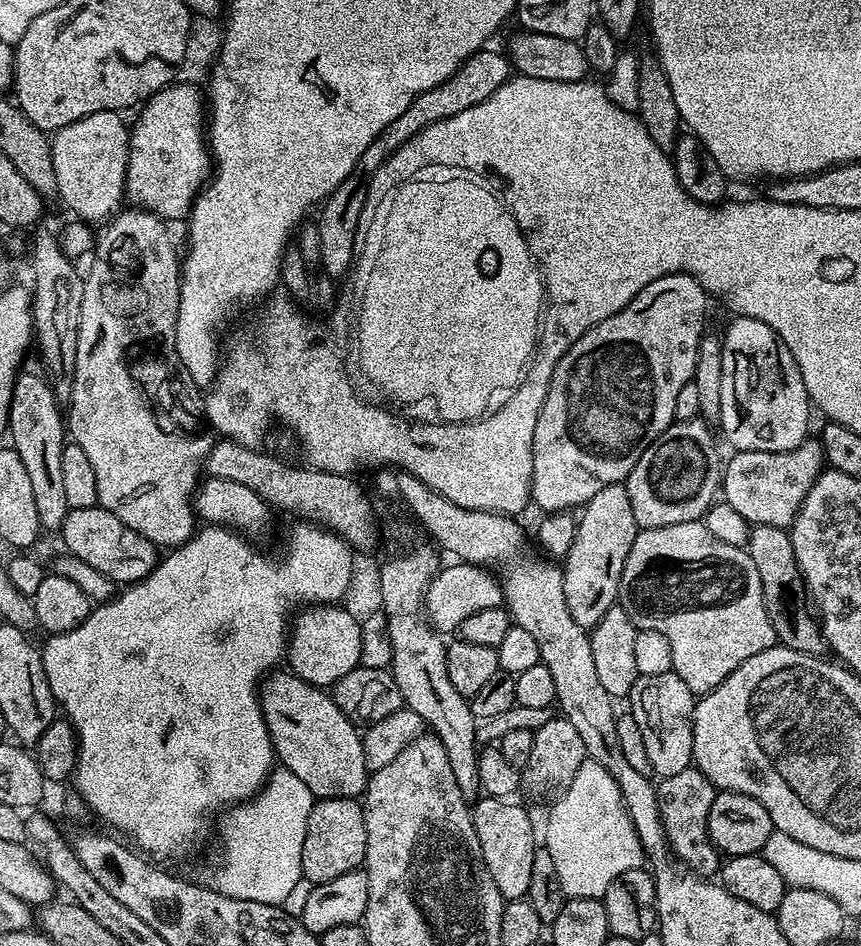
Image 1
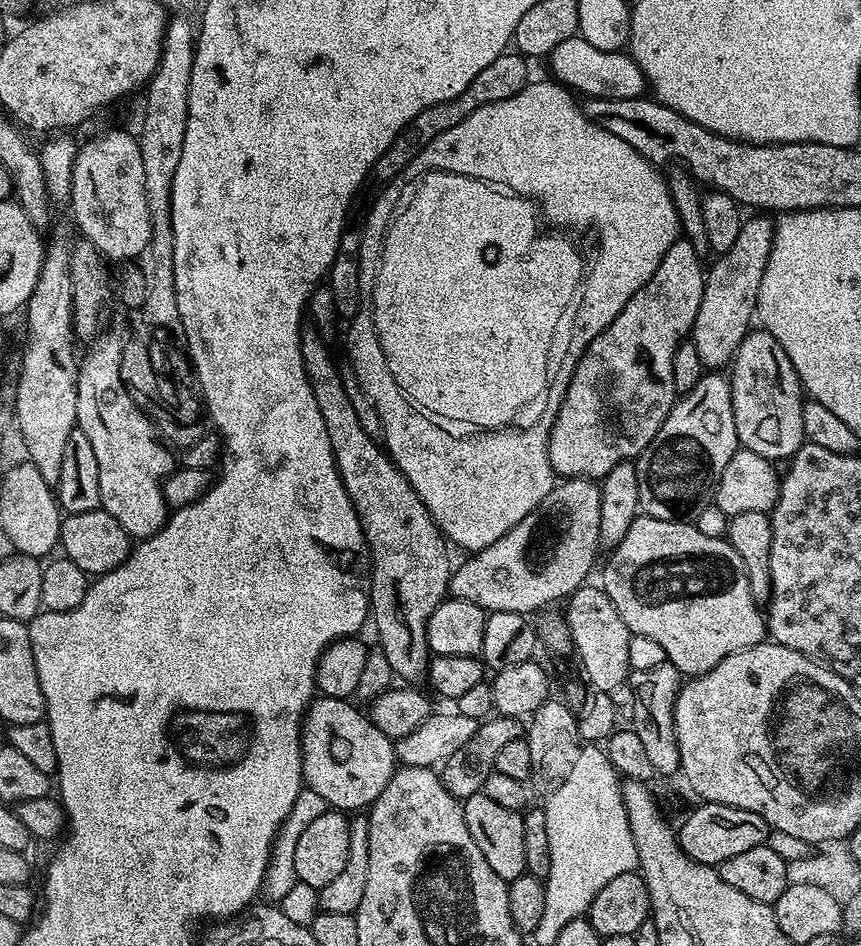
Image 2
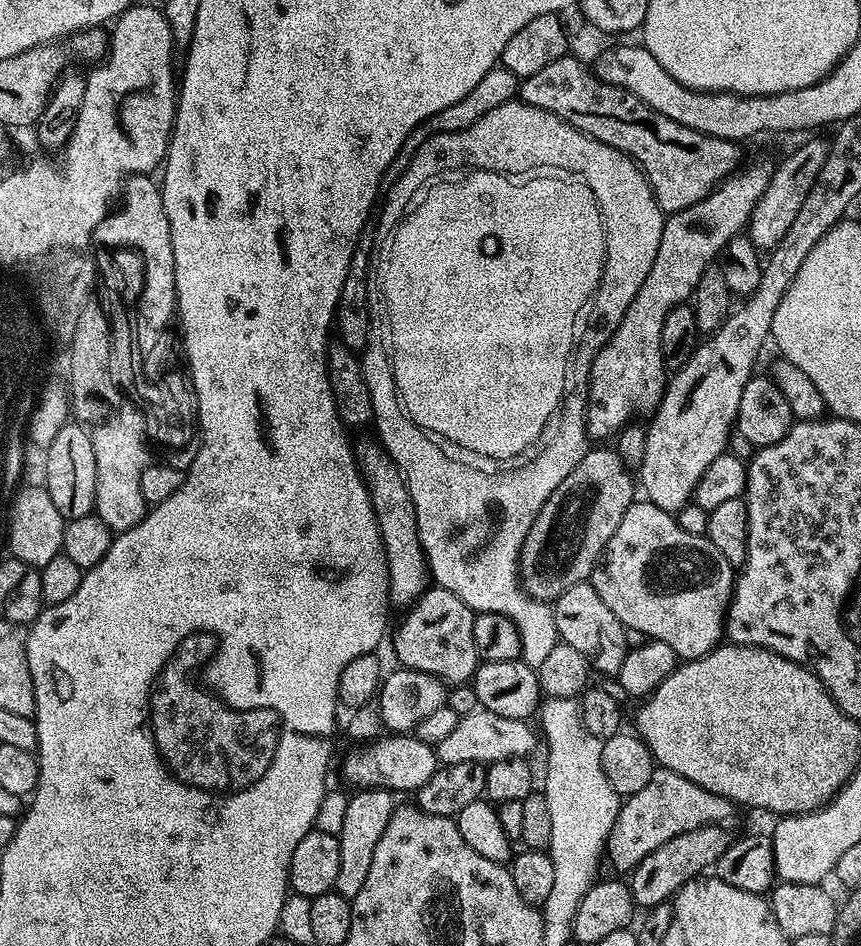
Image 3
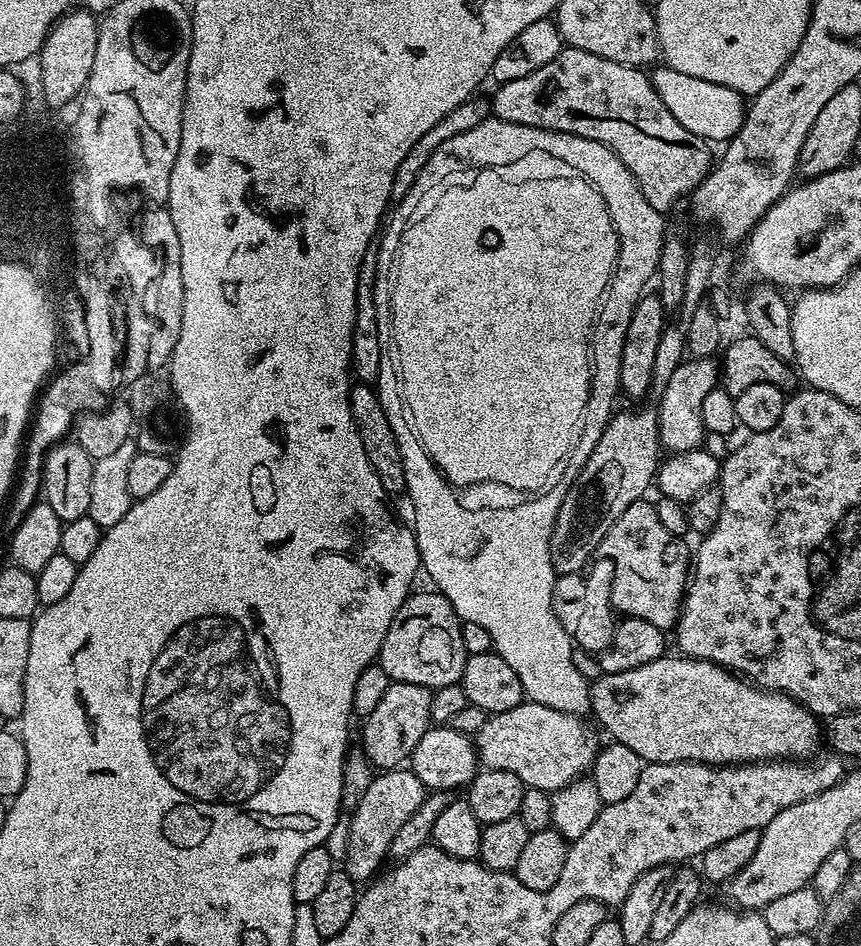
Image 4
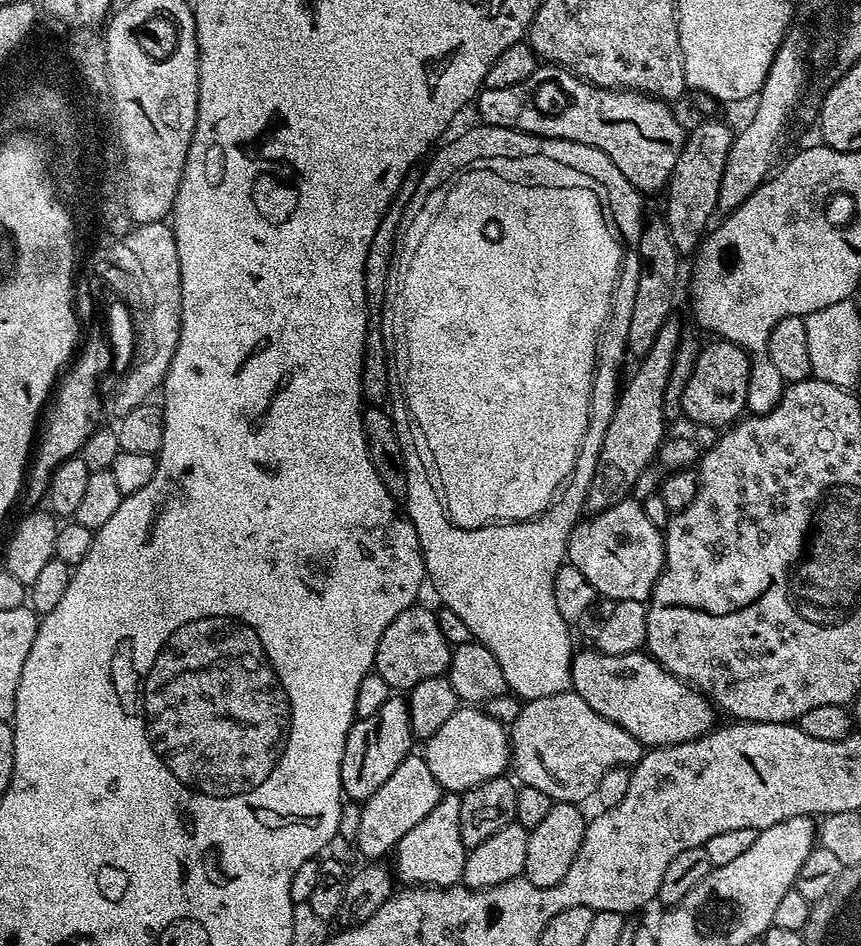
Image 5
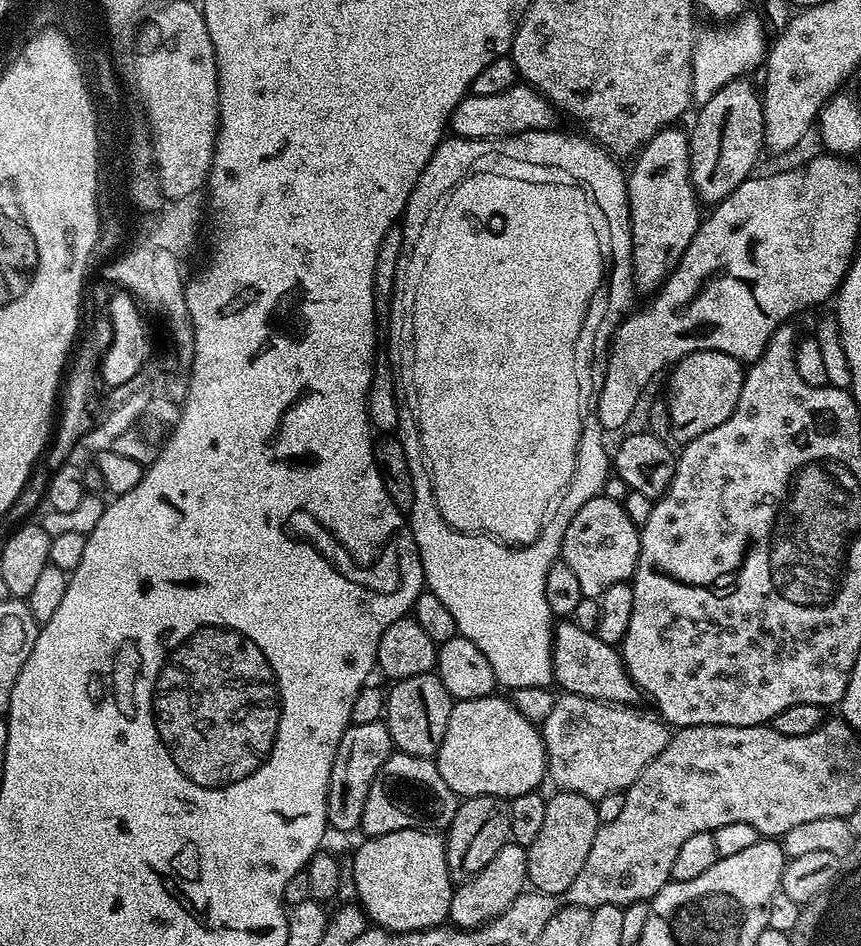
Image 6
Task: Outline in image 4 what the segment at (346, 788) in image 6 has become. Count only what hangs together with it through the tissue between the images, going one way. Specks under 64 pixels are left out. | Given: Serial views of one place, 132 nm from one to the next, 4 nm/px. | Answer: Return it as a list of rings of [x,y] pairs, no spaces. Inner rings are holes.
[[[389,683],[386,694],[374,706],[369,716],[363,717],[365,757],[376,770],[391,770],[401,767],[411,757],[418,746],[422,734],[426,734],[432,724],[430,718],[430,698],[432,692],[417,684]]]

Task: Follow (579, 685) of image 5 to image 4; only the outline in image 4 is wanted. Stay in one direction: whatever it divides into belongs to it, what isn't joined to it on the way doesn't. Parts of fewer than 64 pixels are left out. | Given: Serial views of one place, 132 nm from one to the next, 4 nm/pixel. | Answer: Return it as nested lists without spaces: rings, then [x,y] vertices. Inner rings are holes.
[[[675,655],[659,656],[654,662],[646,662],[646,666],[638,666],[638,670],[622,670],[618,674],[606,672],[591,681],[591,715],[596,715],[597,722],[612,735],[609,737],[615,743],[630,746],[634,754],[650,764],[687,760],[713,766],[743,766],[766,760],[804,762],[821,751],[821,721],[793,696],[759,687],[714,662]]]

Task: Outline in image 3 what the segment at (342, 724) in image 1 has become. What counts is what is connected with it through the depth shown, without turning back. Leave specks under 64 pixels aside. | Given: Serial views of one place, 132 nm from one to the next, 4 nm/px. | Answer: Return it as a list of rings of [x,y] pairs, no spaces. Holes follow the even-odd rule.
[[[384,734],[373,739],[367,746],[356,746],[344,760],[344,776],[356,790],[387,788],[396,794],[414,794],[422,786],[426,786],[426,782],[430,782],[437,767],[433,745],[422,742],[414,734]]]

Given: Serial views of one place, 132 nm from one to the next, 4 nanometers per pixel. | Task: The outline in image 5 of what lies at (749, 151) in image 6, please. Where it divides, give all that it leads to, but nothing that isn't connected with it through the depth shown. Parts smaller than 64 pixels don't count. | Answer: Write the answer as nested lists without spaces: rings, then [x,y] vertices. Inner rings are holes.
[[[704,118],[693,132],[691,129],[687,133],[682,154],[678,154],[678,162],[666,185],[668,201],[664,204],[662,219],[668,225],[674,246],[682,254],[695,253],[713,223],[712,215],[717,215],[722,172],[726,170],[726,160],[734,139],[733,129],[728,129],[720,120],[708,119],[712,118]]]

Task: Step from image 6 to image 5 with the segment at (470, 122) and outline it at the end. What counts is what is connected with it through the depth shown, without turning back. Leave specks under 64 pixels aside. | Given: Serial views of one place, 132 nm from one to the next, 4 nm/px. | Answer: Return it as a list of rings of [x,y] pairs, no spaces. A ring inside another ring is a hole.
[[[538,66],[530,78],[515,86],[484,88],[474,101],[475,107],[481,125],[543,136],[545,140],[569,140],[602,150],[602,154],[606,154],[606,158],[610,158],[610,162],[614,162],[614,166],[626,174],[628,181],[641,194],[656,192],[659,188],[661,191],[667,185],[686,139],[686,128],[680,125],[679,118],[668,109],[671,107],[665,101],[655,96],[645,96],[642,92],[600,88],[559,66]]]

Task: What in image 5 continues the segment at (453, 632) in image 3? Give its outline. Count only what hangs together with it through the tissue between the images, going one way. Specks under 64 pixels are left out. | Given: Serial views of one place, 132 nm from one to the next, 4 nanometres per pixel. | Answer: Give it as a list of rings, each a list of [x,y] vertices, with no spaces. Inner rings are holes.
[[[420,607],[402,610],[402,614],[398,614],[398,618],[386,626],[386,634],[382,634],[382,642],[378,642],[374,672],[375,675],[386,678],[389,689],[410,690],[418,686],[418,682],[443,676],[448,671],[453,645],[442,634],[442,626],[438,626],[436,621],[436,612]]]

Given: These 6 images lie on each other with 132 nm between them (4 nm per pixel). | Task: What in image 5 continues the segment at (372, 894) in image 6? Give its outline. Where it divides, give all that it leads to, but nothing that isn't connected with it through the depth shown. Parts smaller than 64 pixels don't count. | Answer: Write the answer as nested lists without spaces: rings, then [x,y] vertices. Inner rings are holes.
[[[444,792],[438,806],[434,806],[434,810],[430,810],[430,814],[414,826],[414,830],[402,834],[394,849],[394,876],[399,883],[401,880],[401,885],[454,888],[463,881],[468,849],[462,842],[461,818],[460,796],[454,792]]]

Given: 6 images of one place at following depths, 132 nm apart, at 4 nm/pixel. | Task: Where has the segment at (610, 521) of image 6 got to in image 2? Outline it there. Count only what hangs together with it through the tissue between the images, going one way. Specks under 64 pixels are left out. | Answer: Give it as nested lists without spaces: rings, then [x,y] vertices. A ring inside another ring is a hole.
[[[640,514],[630,530],[626,530],[626,538],[622,538],[622,542],[618,542],[607,555],[602,587],[610,602],[614,602],[614,610],[622,614],[622,622],[626,622],[633,637],[645,636],[653,640],[664,651],[663,659],[673,664],[681,677],[706,674],[714,670],[722,658],[730,658],[730,654],[738,654],[738,650],[765,643],[765,617],[750,594],[746,566],[742,566],[738,550],[734,550],[727,539],[709,538],[692,522],[659,520]]]

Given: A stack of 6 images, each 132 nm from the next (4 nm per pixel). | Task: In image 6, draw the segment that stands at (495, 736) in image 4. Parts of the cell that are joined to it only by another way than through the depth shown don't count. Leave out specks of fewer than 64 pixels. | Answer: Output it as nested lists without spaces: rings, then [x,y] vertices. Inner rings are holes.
[[[560,694],[556,697],[554,710],[550,710],[550,718],[542,725],[544,749],[548,755],[549,781],[556,783],[561,792],[577,792],[591,800],[600,800],[606,794],[624,792],[666,750],[670,739],[669,725],[655,715],[643,716],[635,712],[635,707],[626,704],[609,704],[606,700],[595,700],[589,696]]]

